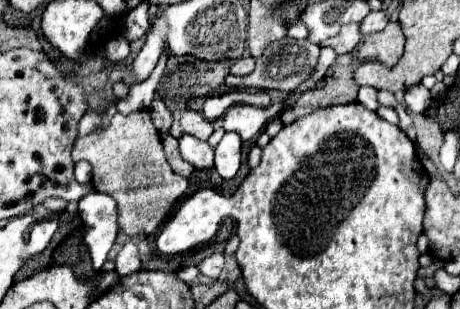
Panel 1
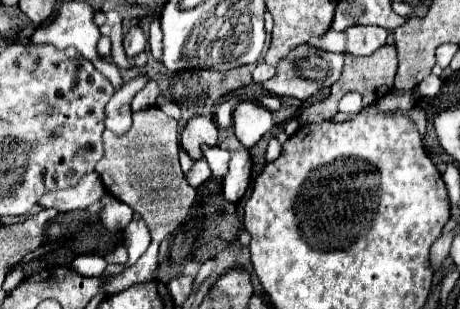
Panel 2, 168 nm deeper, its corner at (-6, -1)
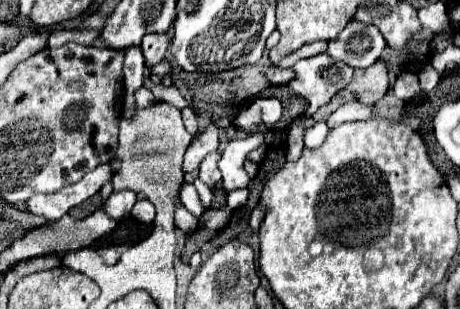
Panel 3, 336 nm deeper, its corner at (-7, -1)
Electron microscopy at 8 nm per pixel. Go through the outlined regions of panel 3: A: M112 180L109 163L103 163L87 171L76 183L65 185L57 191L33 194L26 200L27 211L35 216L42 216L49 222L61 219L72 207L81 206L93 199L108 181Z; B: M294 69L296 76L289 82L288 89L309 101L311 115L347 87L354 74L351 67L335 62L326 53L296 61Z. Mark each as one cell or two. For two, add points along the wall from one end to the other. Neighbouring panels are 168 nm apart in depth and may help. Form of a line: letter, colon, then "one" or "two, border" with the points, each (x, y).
A: one
B: one

